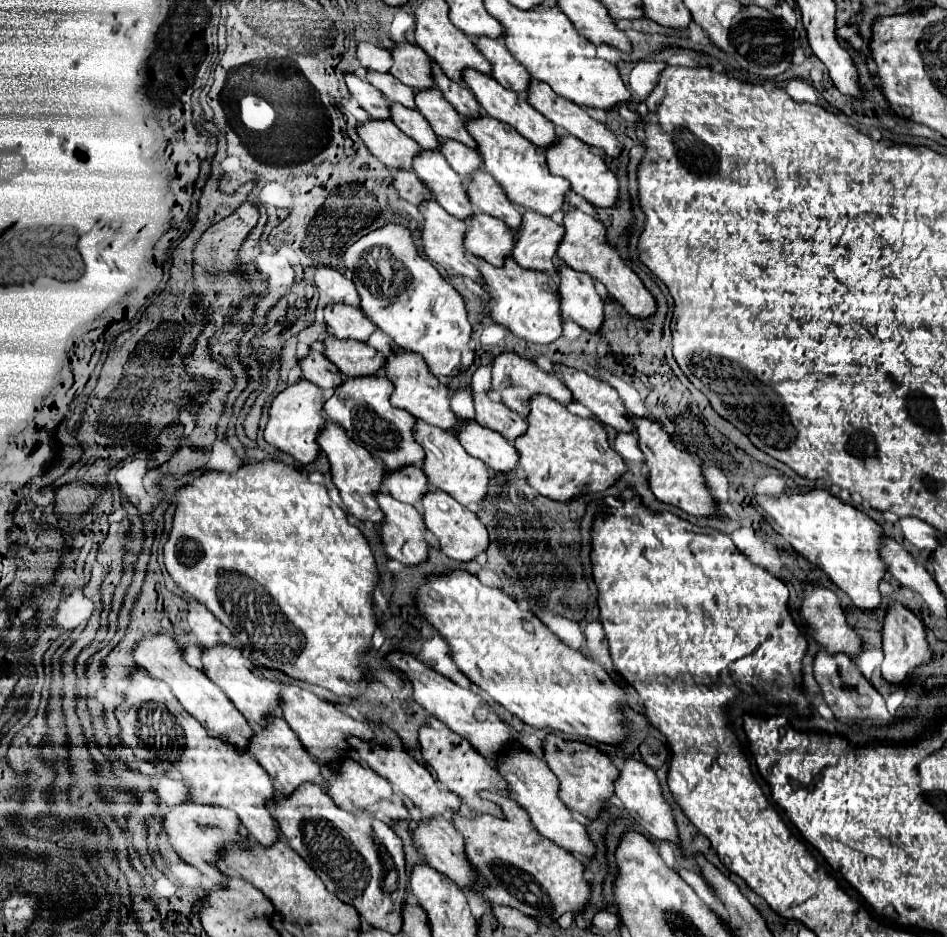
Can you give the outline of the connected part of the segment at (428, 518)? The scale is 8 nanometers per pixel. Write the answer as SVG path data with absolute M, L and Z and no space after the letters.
M429 492L425 494L423 502L423 520L425 526L439 538L441 552L457 562L471 562L477 558L479 552L485 552L489 546L489 532L483 526L483 522L477 518L475 512L461 506L455 498L451 498L445 492Z

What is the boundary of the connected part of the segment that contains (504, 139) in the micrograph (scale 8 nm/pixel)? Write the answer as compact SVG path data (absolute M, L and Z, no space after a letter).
M481 116L473 118L473 122L467 120L469 132L473 132L473 138L477 138L479 144L479 154L483 156L483 168L505 188L507 198L523 208L535 210L543 216L553 216L557 212L565 212L567 204L567 192L569 192L569 182L561 176L553 176L547 168L545 162L545 152L521 134L513 130L511 126L505 126L503 122Z

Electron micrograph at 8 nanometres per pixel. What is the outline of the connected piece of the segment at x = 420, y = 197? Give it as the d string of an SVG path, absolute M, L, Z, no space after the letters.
M397 170L395 188L397 188L397 192L399 192L401 198L405 198L407 202L411 202L411 204L415 204L415 206L433 200L433 194L423 186L421 178L419 178L415 172Z

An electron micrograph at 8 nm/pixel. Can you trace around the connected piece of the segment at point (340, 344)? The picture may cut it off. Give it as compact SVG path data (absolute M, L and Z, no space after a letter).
M333 336L325 340L325 356L351 378L375 376L387 362L387 356L383 352L377 352L369 344L361 346L359 342L345 342Z

